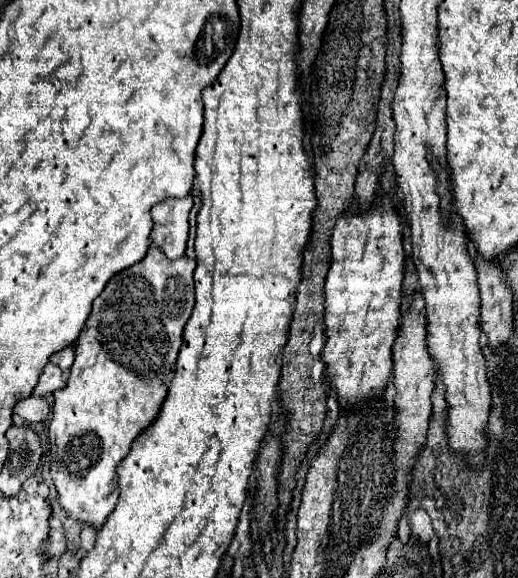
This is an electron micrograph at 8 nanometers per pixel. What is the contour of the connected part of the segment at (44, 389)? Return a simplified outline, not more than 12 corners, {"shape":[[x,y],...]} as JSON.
{"shape":[[49,363],[37,387],[35,397],[43,397],[65,387],[65,377],[59,367]]}

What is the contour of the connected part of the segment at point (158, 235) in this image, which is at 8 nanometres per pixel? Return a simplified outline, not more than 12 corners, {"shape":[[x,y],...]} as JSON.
{"shape":[[191,195],[151,213],[151,243],[169,259],[185,255]]}

